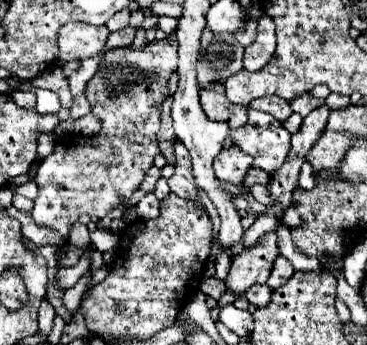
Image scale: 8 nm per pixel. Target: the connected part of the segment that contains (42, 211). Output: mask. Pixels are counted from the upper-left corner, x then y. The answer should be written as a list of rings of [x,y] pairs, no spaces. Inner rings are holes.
[[[167,36],[161,42],[149,42],[145,50],[129,50],[115,48],[103,56],[101,68],[87,84],[87,100],[91,104],[91,112],[105,120],[105,128],[97,136],[81,136],[69,134],[57,140],[53,154],[41,160],[35,184],[39,186],[39,194],[35,198],[35,206],[31,210],[37,226],[51,226],[59,232],[61,238],[69,238],[73,224],[81,214],[89,216],[107,216],[111,210],[129,202],[133,192],[143,182],[145,172],[153,166],[153,158],[159,154],[157,146],[157,130],[159,130],[159,114],[161,102],[167,98],[167,80],[177,66],[177,38]]]

